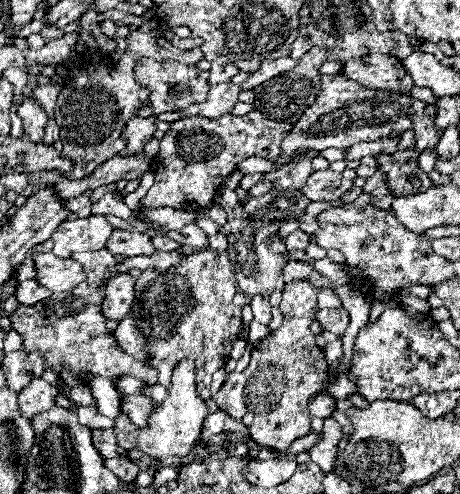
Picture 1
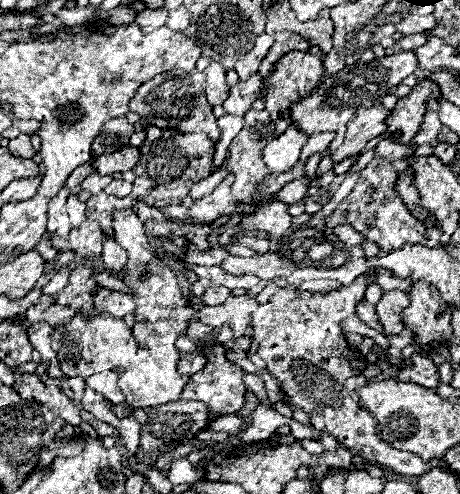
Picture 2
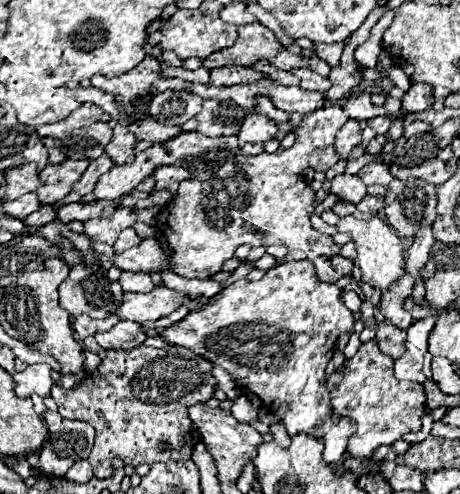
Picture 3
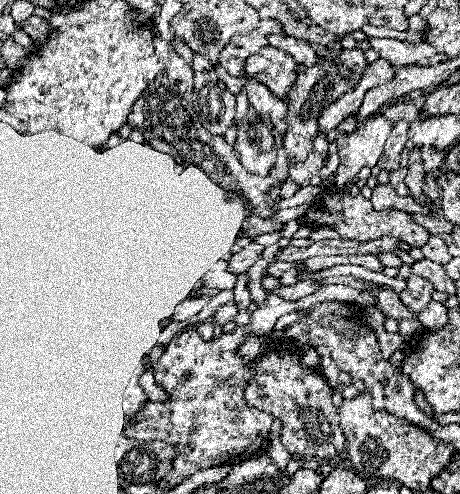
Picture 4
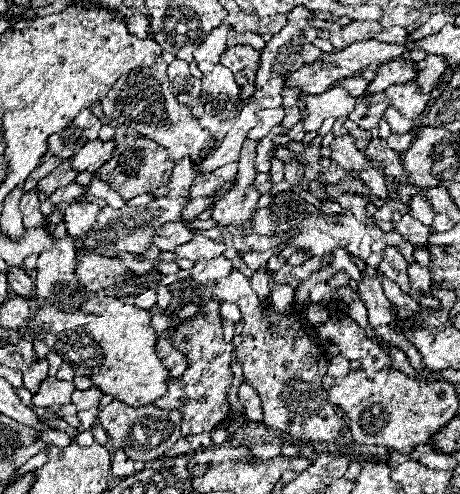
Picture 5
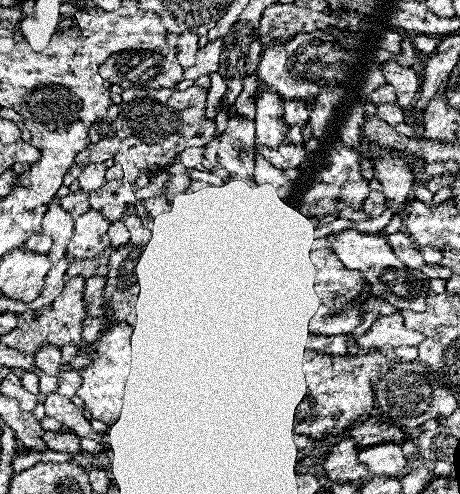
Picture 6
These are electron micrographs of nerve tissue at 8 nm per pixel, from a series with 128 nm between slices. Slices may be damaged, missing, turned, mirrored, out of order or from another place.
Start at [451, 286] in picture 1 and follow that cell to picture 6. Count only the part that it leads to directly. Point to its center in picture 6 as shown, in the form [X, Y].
[393, 174]

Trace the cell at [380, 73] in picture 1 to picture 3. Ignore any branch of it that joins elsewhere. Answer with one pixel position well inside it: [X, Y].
[229, 77]

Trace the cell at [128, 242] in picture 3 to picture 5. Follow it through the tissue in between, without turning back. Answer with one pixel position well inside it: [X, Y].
[172, 235]

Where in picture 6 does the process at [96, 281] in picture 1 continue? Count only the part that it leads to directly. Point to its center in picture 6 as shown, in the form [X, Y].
[62, 230]

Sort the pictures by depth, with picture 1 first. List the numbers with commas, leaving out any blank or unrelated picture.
1, 6, 2, 5, 4, 3

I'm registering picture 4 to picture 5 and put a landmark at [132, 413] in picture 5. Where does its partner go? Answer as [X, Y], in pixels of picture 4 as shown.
[132, 440]

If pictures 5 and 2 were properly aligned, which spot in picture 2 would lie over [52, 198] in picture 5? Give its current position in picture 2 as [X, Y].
[97, 193]

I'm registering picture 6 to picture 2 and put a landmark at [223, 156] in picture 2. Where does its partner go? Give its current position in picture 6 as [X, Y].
[207, 116]

